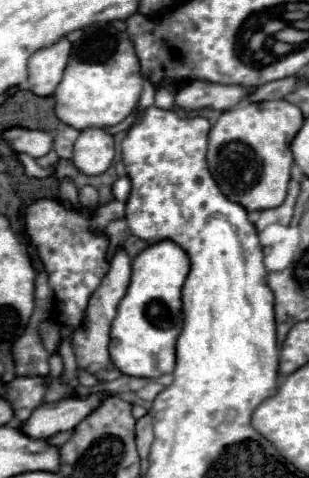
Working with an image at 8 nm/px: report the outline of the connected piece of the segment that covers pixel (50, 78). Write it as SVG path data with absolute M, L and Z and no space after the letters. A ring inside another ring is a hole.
M62 37L60 41L32 53L28 59L28 83L32 93L38 97L48 97L54 93L66 69L70 47L72 45Z

